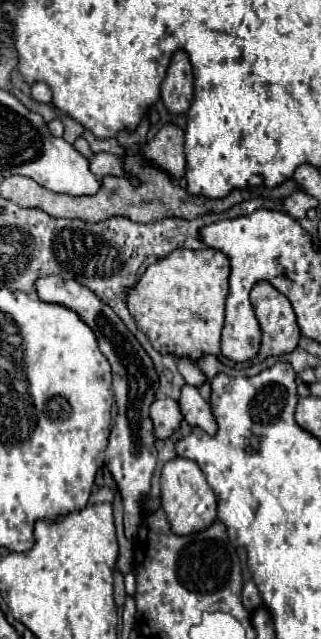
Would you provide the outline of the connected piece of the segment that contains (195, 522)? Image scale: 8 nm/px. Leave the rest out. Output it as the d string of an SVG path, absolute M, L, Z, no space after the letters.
M174 458L166 462L162 470L162 510L170 522L170 528L178 536L200 532L216 522L216 496L206 482L200 466L188 458Z

